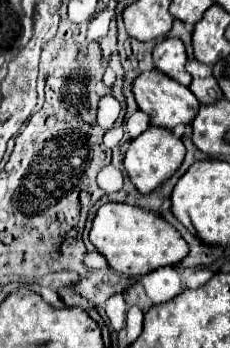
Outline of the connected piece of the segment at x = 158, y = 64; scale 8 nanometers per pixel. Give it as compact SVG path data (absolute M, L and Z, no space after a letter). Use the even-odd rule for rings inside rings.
M163 39L153 49L155 69L165 73L167 77L183 83L185 87L191 83L191 75L185 71L187 53L181 39Z

